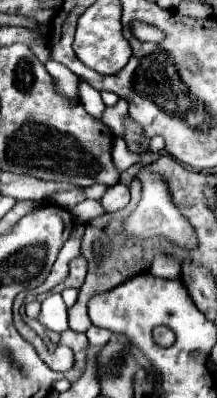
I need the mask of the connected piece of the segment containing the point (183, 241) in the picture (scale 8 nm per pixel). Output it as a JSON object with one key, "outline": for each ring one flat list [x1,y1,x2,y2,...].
{"outline":[[144,168,138,172,138,178,142,180,142,200,140,200,138,208,126,220,126,232,128,234,138,234,138,236,156,236,156,234,160,234,160,236,166,236,174,244,180,244,184,248,194,248,196,246,194,230,192,230,190,222,186,218,182,218,180,210,172,204,166,182,162,182,162,178,158,178,158,174,144,172]]}

